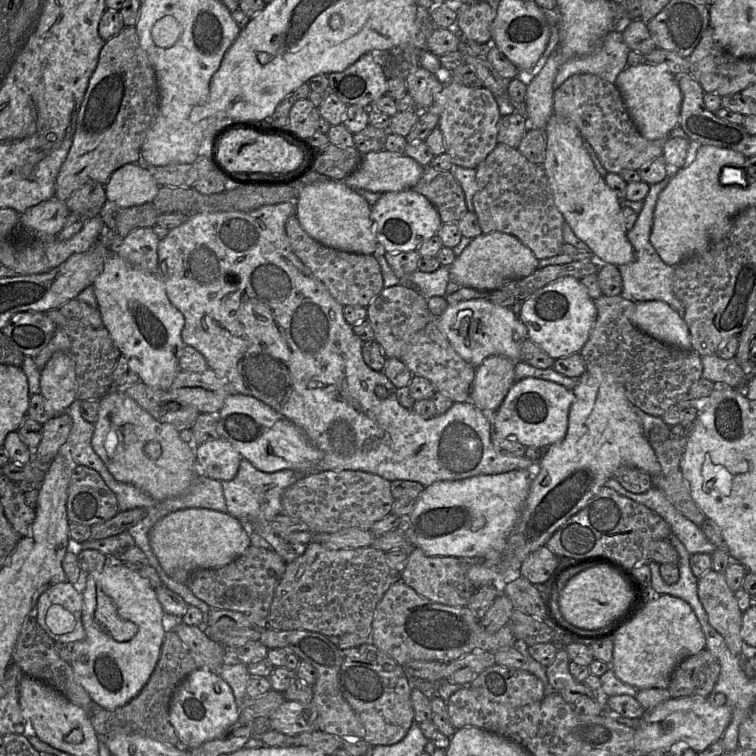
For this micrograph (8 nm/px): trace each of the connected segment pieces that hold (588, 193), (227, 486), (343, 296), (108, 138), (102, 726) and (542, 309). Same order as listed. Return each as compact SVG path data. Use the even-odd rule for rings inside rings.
M553 114L544 133L546 151L543 168L555 205L565 222L602 261L615 266L632 262L635 252L627 239L620 199L596 170L575 124Z
M242 458L237 475L229 481L221 481L227 512L241 522L250 522L253 533L264 538L281 558L290 563L301 556L307 545L290 543L275 534L270 528L270 522L281 513L281 500L285 490L294 484L302 475L290 469L277 472L262 472L256 469L250 461Z
M296 214L287 219L285 230L294 253L338 303L366 308L383 290L381 266L373 254L339 251L319 243L303 229Z
M125 26L116 36L105 41L100 51L78 112L71 148L56 178L54 196L66 201L83 185L92 182L105 185L116 169L129 163L141 163L141 146L158 109L159 91L155 72L139 44L135 26Z
M168 630L161 647L157 665L141 692L126 705L115 710L101 710L90 716L97 735L113 737L118 734L137 734L153 740L181 747L174 727L169 720L169 704L178 685L198 669L193 657L173 630Z
M564 277L544 286L522 302L519 319L525 324L528 338L553 359L579 353L587 342L597 318L597 308L587 288L574 277Z

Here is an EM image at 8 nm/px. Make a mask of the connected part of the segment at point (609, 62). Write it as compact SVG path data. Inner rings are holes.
M611 31L592 52L572 57L560 67L554 80L554 89L568 78L580 74L594 74L615 84L619 73L629 66L629 52L622 33Z

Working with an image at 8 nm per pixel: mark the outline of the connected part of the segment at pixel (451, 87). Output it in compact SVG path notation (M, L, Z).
M450 81L435 95L439 105L438 127L443 133L445 152L454 165L476 169L497 146L499 107L495 96L485 87L471 88Z

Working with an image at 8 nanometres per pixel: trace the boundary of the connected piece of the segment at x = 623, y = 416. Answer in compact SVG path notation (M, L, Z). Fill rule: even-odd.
M593 366L580 376L572 391L575 399L569 410L567 434L561 442L551 445L537 464L528 495L504 551L497 559L472 561L467 571L467 576L475 588L489 585L496 587L500 593L502 586L520 577L519 570L526 557L545 546L555 531L583 509L620 467L636 467L650 476L657 475L661 471L655 451L644 433L641 420L617 376L600 366Z

